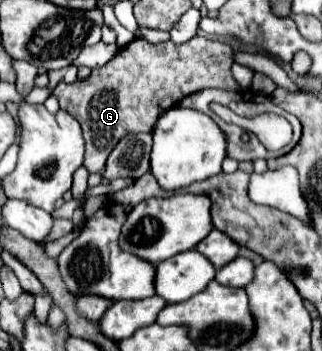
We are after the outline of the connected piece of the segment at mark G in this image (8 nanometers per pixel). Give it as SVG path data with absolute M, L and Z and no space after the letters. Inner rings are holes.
M193 37L185 45L175 45L173 41L163 41L163 43L149 43L145 39L133 39L125 47L119 49L119 53L105 63L103 67L97 67L91 71L91 75L85 81L75 81L75 83L65 83L61 81L55 87L55 95L59 97L61 109L69 111L83 129L83 139L85 139L85 167L89 173L103 173L105 171L105 161L117 141L127 135L127 133L139 133L139 131L151 131L157 117L171 109L171 105L179 103L183 97L189 93L207 89L207 87L217 87L217 89L229 89L237 91L239 83L231 75L231 65L233 65L233 49L223 43L223 41L211 41L205 37Z

